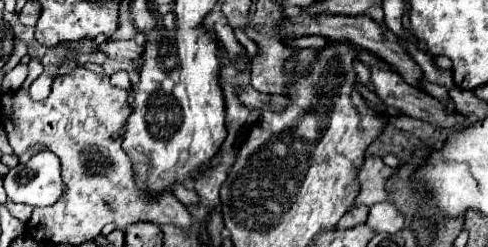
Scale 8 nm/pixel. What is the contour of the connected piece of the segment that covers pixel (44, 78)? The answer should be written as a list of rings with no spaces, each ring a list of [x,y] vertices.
[[[41,74],[41,76],[29,86],[29,96],[31,96],[33,100],[43,100],[43,98],[47,98],[49,92],[51,92],[51,82],[53,82],[53,78],[51,78],[49,74]]]

